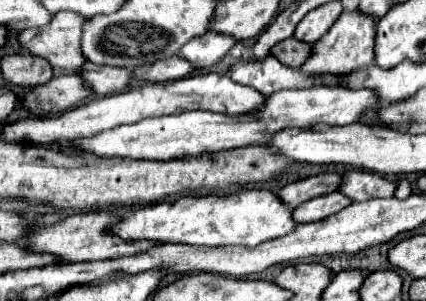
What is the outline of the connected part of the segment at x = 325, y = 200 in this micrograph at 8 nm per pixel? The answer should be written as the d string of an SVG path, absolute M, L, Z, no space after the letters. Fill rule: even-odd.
M335 191L335 193L329 193L329 195L323 195L319 199L311 199L299 207L293 209L293 219L297 223L313 223L313 221L321 221L333 213L339 213L341 209L345 209L347 205L351 205L351 201Z

